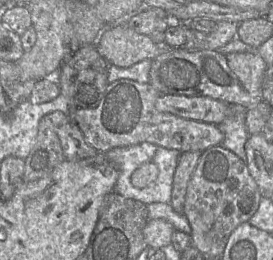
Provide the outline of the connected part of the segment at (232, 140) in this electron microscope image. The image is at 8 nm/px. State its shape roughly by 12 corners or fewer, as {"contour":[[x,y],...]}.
{"contour":[[231,105],[230,114],[218,128],[221,146],[246,164],[245,126],[248,109]]}

